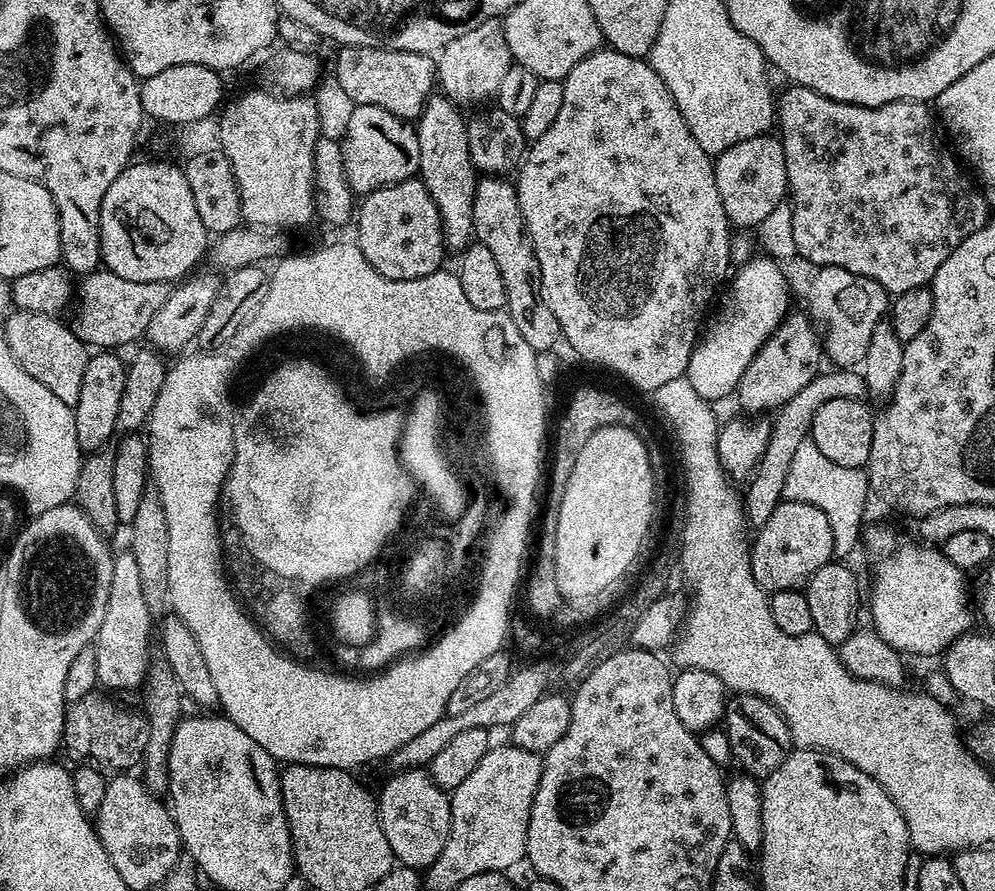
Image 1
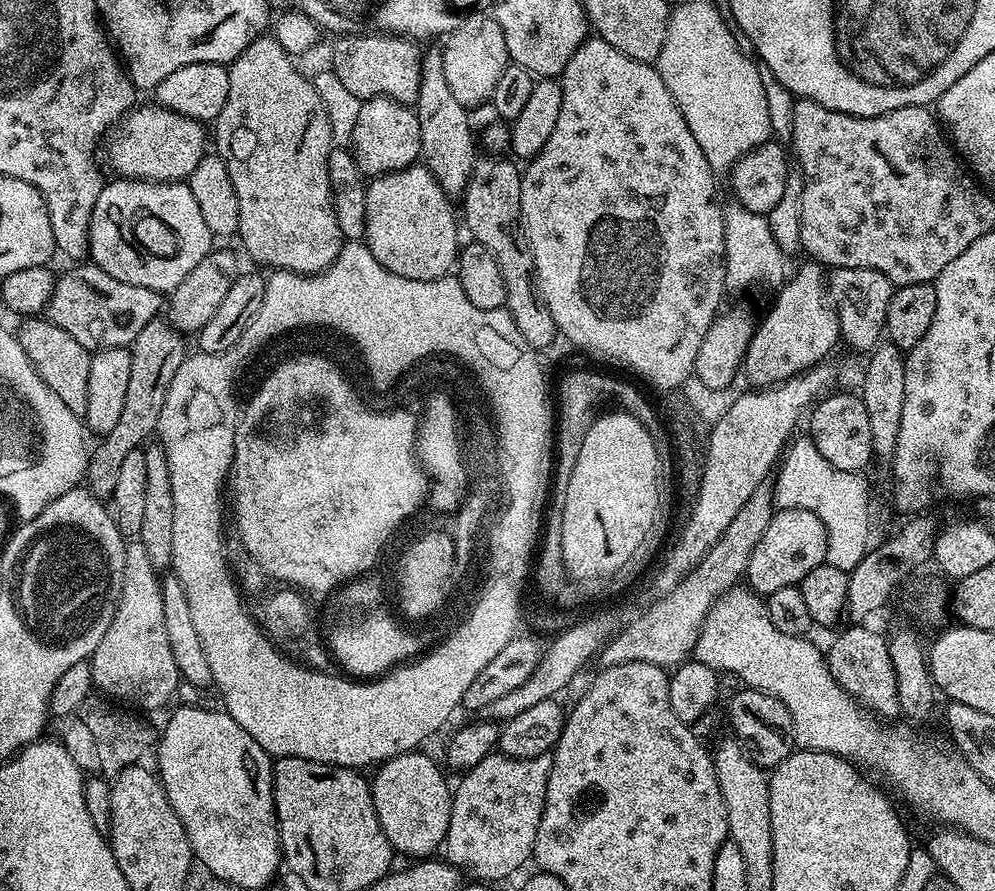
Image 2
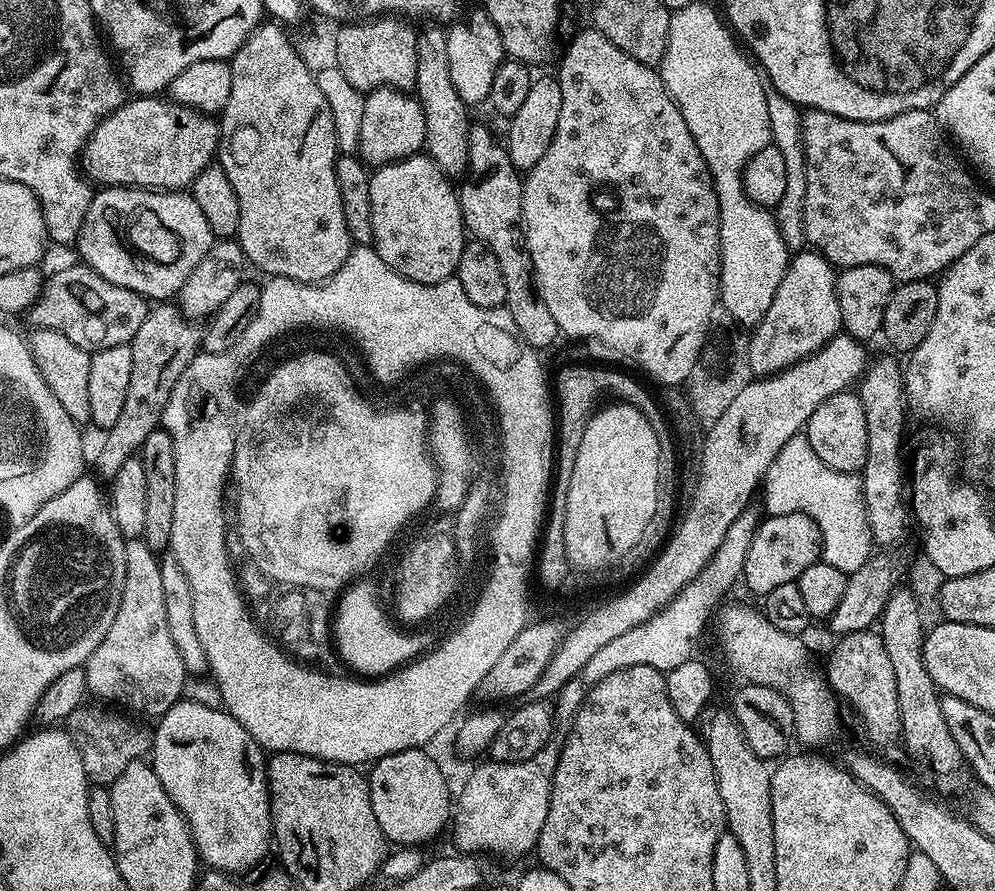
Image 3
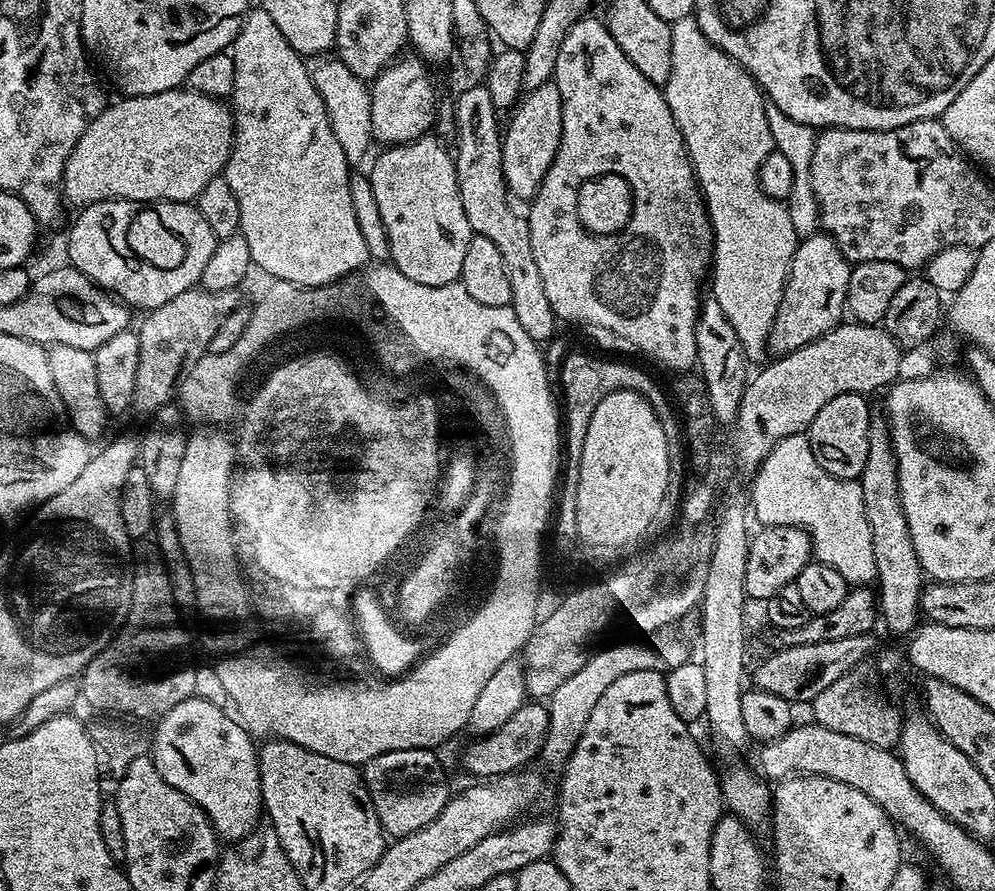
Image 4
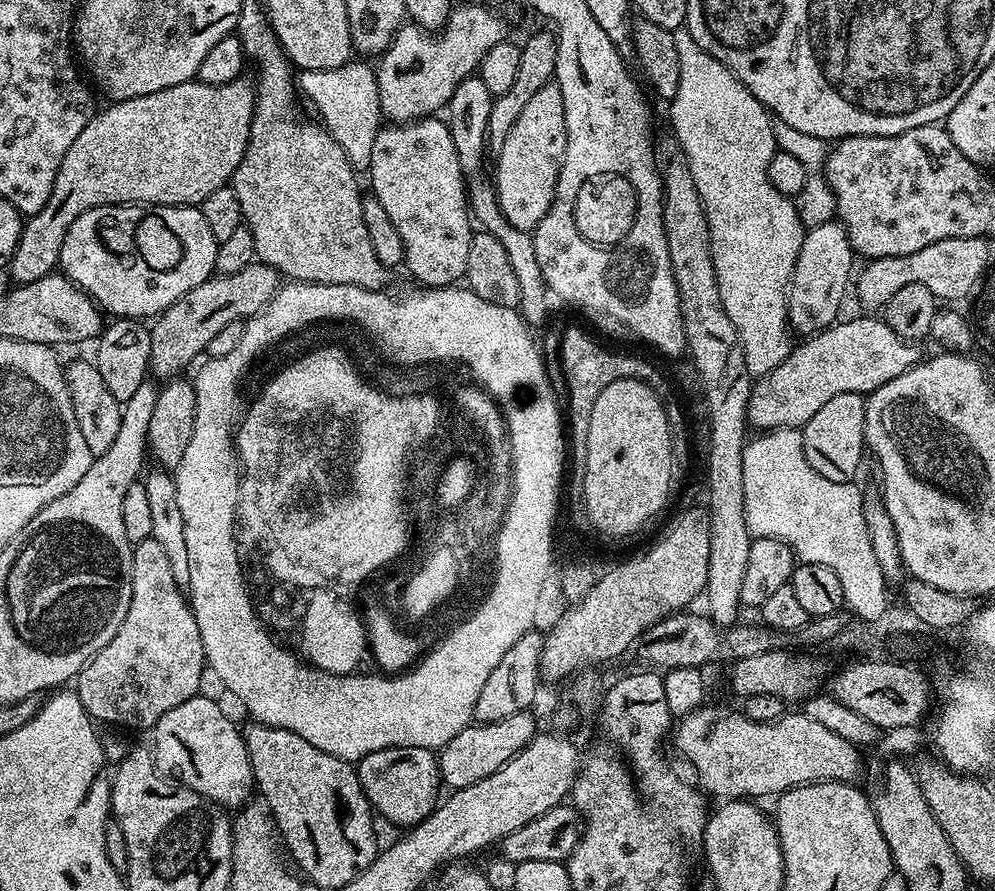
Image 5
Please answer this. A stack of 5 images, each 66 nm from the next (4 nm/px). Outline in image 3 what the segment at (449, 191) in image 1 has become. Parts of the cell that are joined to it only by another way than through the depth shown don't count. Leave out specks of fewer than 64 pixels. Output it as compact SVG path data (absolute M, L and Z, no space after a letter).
M420 28L416 33L416 53L418 70L414 94L426 114L426 138L424 148L427 155L439 165L450 178L463 177L468 171L468 120L469 105L465 104L455 90L450 76L449 47L447 31L440 28Z

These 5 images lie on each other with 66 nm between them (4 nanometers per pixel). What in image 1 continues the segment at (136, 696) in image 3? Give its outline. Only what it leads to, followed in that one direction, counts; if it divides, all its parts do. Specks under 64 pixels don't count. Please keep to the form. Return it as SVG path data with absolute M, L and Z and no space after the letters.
M117 551L115 557L114 582L110 582L110 602L106 606L106 618L102 618L102 626L94 641L98 658L98 681L108 690L139 689L148 674L148 643L152 640L154 613L146 606L146 598L142 594L142 578L138 578L138 562L132 551Z

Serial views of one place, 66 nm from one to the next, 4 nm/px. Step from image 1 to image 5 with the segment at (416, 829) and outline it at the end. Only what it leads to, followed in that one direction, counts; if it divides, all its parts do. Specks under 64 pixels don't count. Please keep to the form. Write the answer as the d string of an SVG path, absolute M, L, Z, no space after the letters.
M387 748L358 761L360 785L377 813L392 824L420 824L436 809L442 796L440 761L431 748Z

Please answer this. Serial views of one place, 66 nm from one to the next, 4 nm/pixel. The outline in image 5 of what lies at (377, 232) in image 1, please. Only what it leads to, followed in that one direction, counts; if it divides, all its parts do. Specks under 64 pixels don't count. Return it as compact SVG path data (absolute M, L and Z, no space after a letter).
M425 116L422 120L410 120L407 122L392 122L381 127L380 132L374 138L374 150L370 154L370 162L366 169L366 175L372 179L371 195L378 198L382 210L386 210L390 222L394 222L394 230L398 230L398 238L402 238L404 247L404 264L408 272L417 280L417 285L425 288L446 288L464 280L466 270L466 257L470 254L470 238L474 231L473 221L470 219L470 209L466 195L466 177L460 169L458 162L458 150L454 150L454 138L450 138L450 130L443 119L436 116Z

